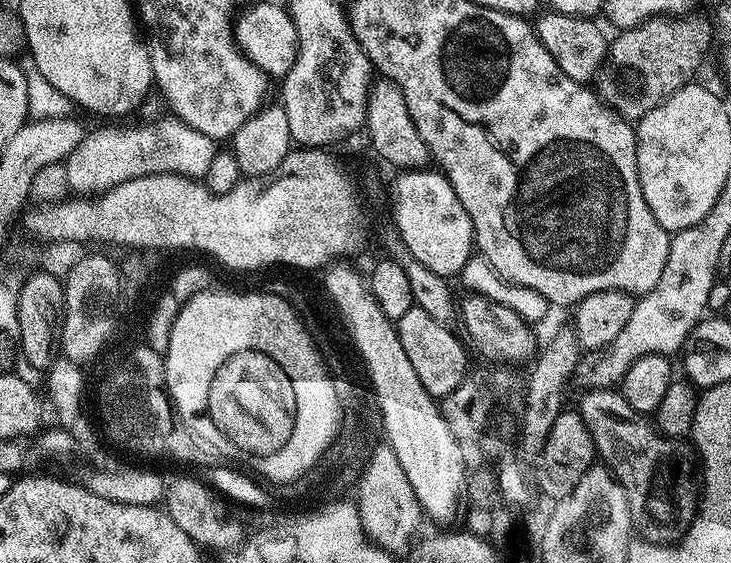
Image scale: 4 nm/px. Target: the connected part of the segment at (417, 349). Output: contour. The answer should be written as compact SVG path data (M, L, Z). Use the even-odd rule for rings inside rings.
M413 306L395 321L396 333L400 336L402 350L406 350L406 358L410 358L410 366L414 366L414 374L418 374L418 382L433 398L443 398L460 384L465 383L468 372L468 356L460 345L457 333L451 328L442 326L426 310Z

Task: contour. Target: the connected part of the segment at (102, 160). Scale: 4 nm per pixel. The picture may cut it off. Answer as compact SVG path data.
M171 114L137 128L96 128L93 132L85 131L68 156L68 187L77 197L92 198L136 176L171 174L202 178L210 170L217 151L217 141Z

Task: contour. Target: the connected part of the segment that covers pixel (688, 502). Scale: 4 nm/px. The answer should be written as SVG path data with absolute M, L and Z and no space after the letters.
M588 390L583 395L579 414L590 430L596 456L622 486L633 533L650 544L671 546L683 540L698 507L698 476L692 473L693 453L688 453L679 439L661 432L647 415L634 411L619 391Z

